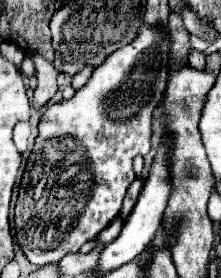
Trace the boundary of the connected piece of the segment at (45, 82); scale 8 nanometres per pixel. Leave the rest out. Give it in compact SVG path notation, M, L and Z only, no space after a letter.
M40 54L32 56L32 60L34 60L34 66L36 66L36 78L38 78L38 86L34 90L32 106L34 108L42 108L58 90L58 86L56 86L58 70Z

